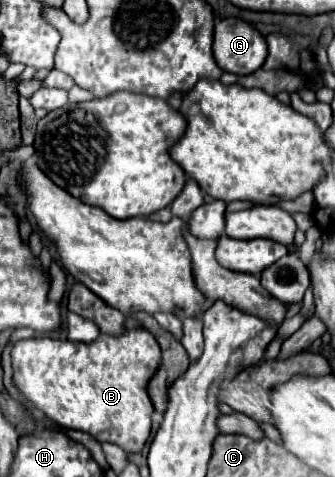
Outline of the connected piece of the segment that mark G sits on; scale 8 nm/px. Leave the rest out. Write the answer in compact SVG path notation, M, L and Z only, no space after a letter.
M223 18L215 24L213 56L219 68L237 76L259 70L267 58L267 42L259 30L241 18Z

